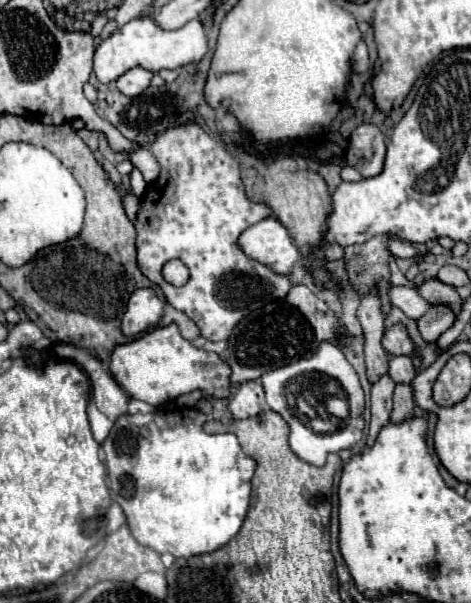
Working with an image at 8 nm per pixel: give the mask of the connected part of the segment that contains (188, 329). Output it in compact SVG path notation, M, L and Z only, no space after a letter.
M170 307L170 317L164 317L164 325L170 325L170 323L176 323L180 327L182 337L186 337L188 341L192 341L192 339L196 339L200 335L196 323L190 321L182 311L176 311L174 307Z

